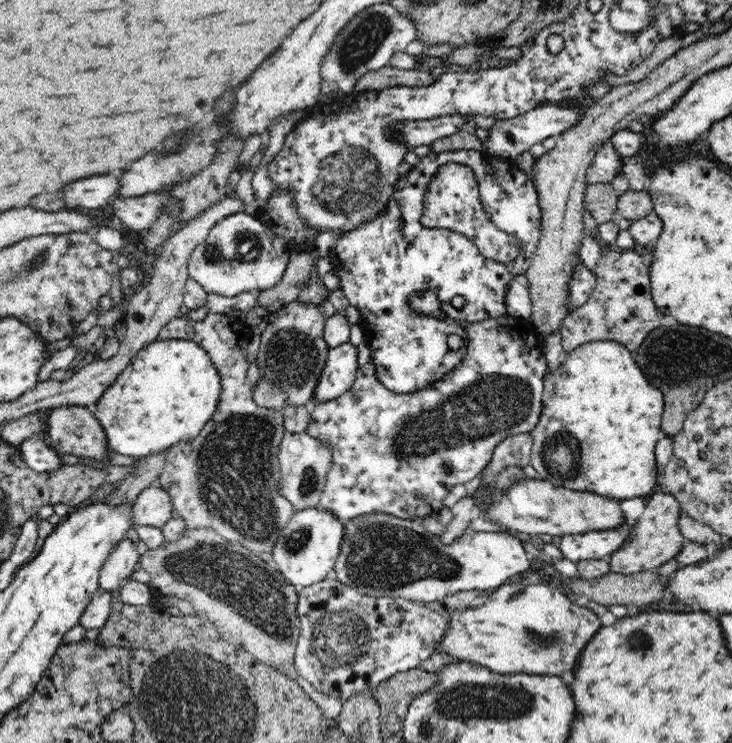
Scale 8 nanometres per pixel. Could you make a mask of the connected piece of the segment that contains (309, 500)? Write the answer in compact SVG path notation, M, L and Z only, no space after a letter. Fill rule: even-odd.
M284 433L278 449L278 466L280 478L279 495L291 503L295 512L316 508L320 502L328 480L328 472L332 468L332 447L308 434Z

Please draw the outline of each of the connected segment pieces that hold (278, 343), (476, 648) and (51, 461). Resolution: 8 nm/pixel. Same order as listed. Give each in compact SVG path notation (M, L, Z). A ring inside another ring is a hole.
M300 299L288 303L268 317L266 328L261 335L256 360L264 376L278 382L286 389L289 404L308 407L314 404L313 390L329 351L323 339L326 319L323 311L316 305L300 301Z
M546 583L528 584L510 596L510 586L498 587L482 600L464 610L448 610L448 626L444 638L435 646L435 652L452 657L455 661L478 663L499 674L538 674L569 678L580 651L602 628L597 616L586 608L572 604L567 595Z
M34 436L19 442L19 457L32 469L38 472L56 470L62 466L60 454L44 443L44 439Z

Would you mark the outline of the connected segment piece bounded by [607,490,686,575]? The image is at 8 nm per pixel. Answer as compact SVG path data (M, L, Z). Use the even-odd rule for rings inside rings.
M655 490L645 503L641 516L629 528L629 535L608 556L609 568L618 574L632 574L640 571L656 570L661 564L674 558L685 544L678 526L678 519L682 514L677 500L670 493Z

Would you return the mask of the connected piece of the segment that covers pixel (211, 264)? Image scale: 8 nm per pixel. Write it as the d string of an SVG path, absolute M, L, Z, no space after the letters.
M242 212L230 214L216 224L210 230L208 238L192 252L188 264L189 278L198 282L208 294L226 298L235 297L246 291L264 291L280 282L291 254L287 250L286 242L267 230L258 216Z

